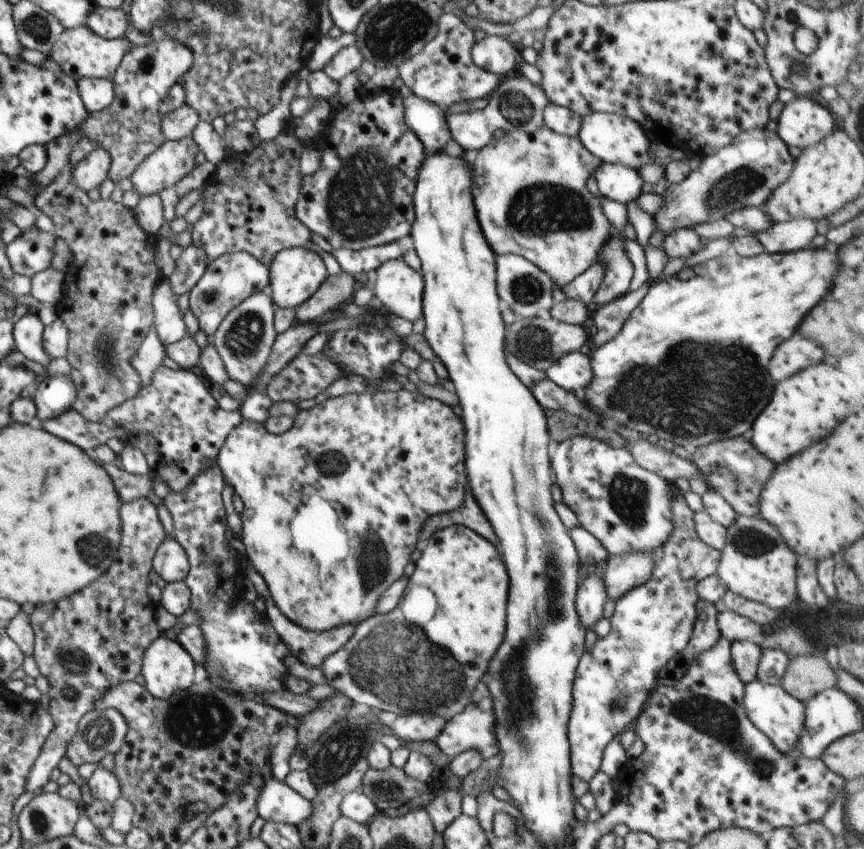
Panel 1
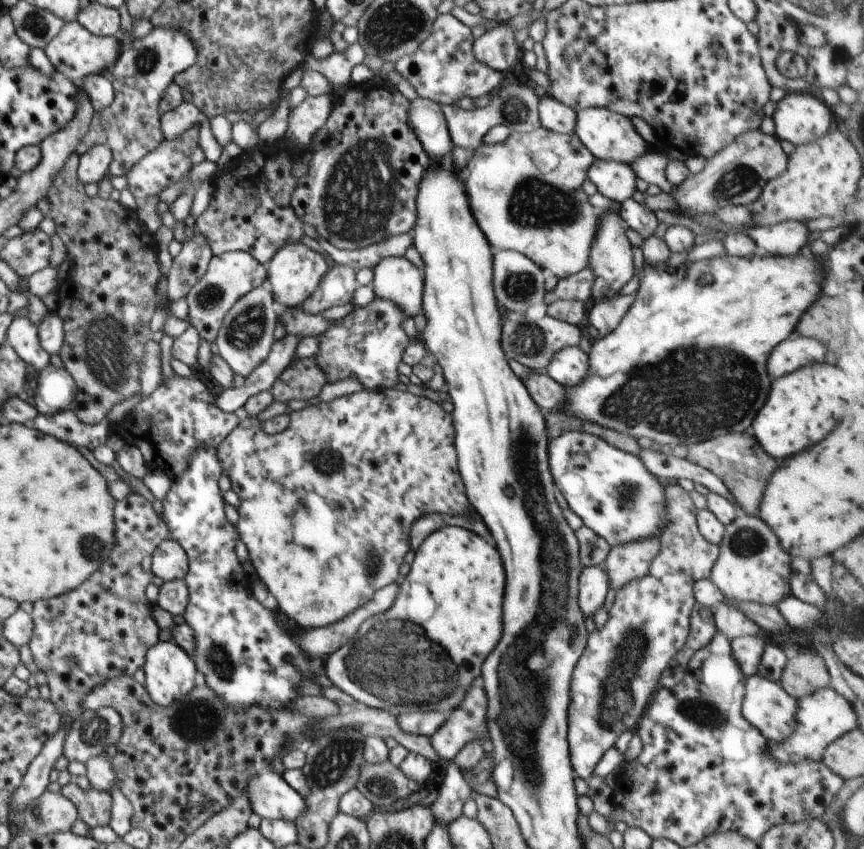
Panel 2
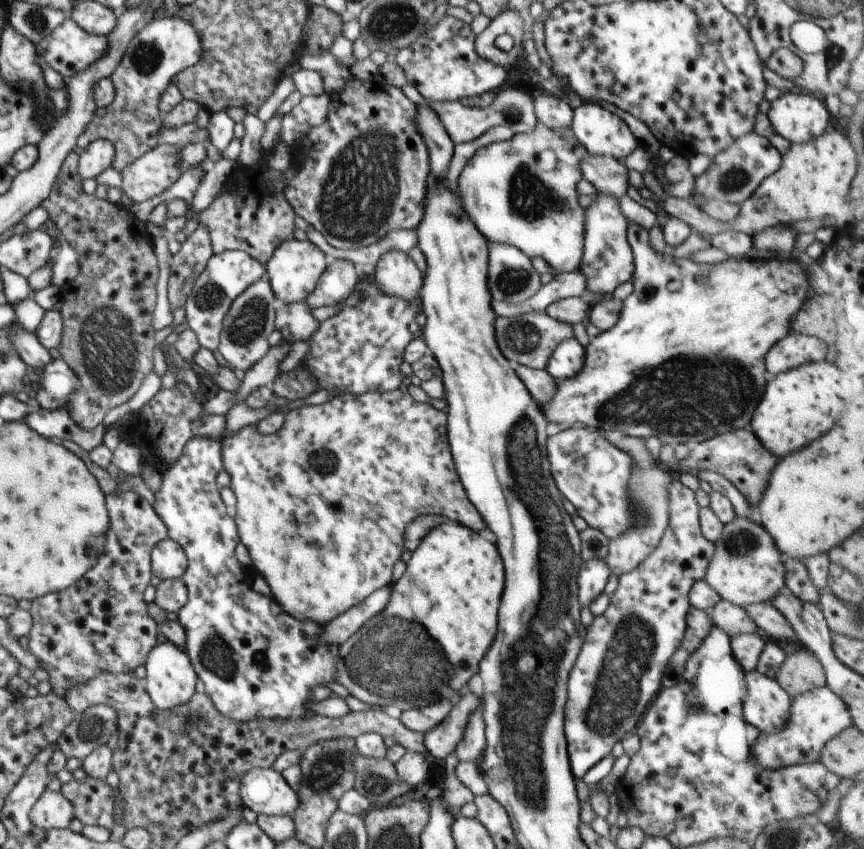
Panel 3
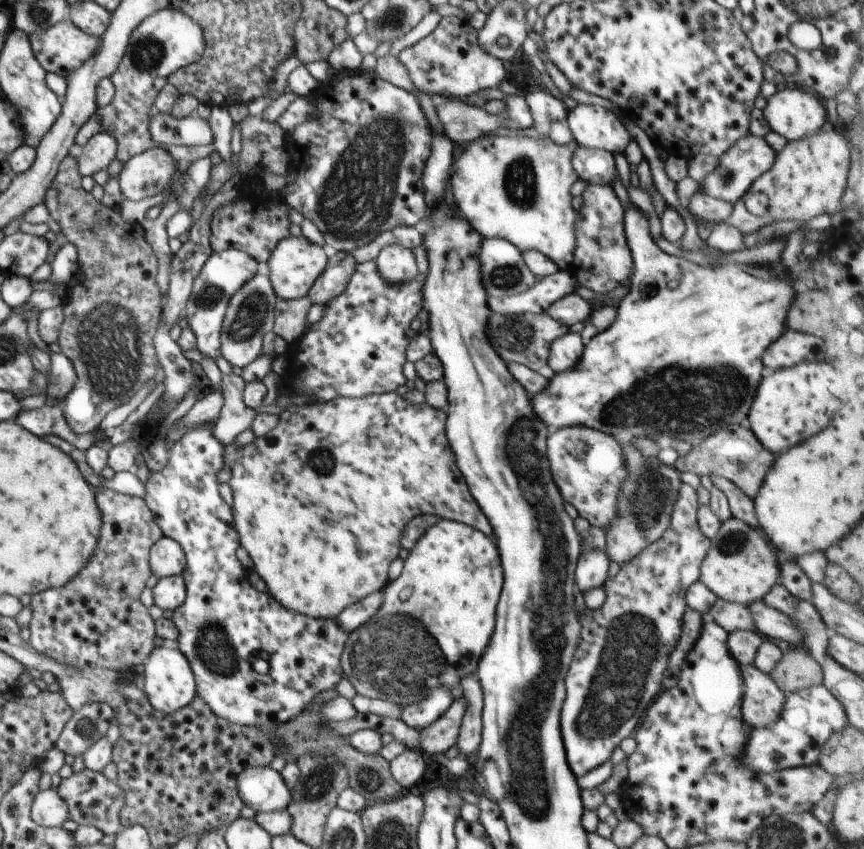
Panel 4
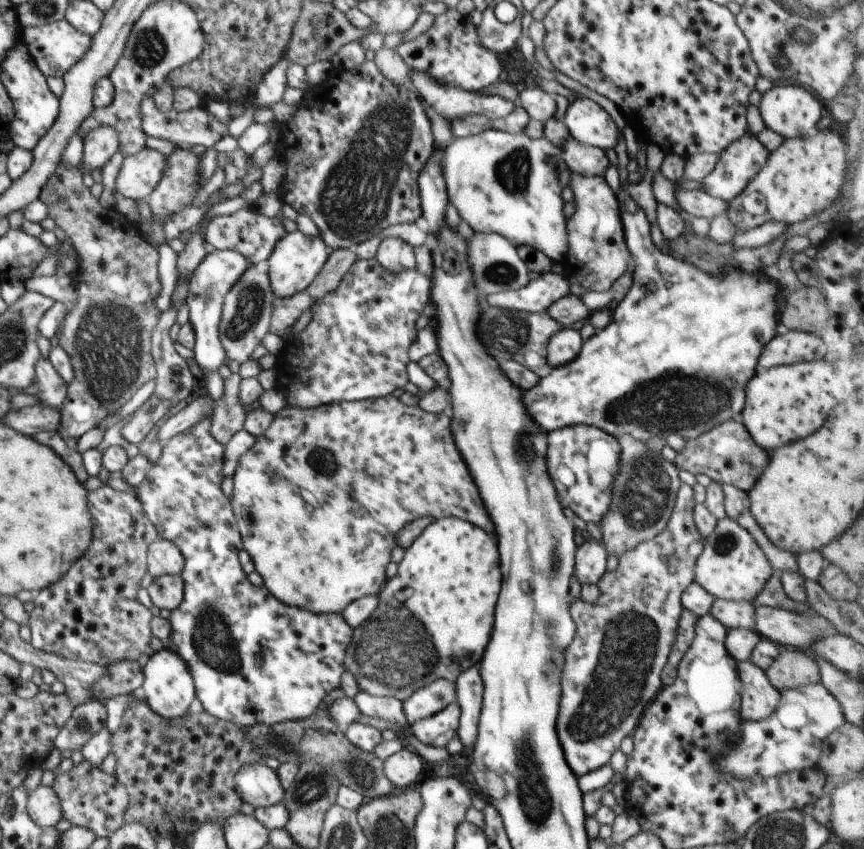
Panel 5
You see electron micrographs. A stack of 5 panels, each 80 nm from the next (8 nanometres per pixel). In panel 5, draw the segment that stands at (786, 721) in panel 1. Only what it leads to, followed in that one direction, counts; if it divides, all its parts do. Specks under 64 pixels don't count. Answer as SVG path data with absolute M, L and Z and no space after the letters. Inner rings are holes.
M752 661L737 662L742 681L741 718L744 722L763 721L775 712L781 692L772 686L767 674Z

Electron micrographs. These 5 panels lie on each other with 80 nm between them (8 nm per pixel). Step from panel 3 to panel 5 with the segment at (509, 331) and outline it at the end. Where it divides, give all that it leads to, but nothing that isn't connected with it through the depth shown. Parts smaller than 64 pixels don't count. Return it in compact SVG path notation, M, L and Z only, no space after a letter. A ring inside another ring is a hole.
M482 299L482 316L478 324L477 335L484 343L487 351L500 363L513 360L535 372L539 377L545 377L553 369L547 361L547 346L549 340L564 327L554 320L547 312L529 313L490 308L486 299Z

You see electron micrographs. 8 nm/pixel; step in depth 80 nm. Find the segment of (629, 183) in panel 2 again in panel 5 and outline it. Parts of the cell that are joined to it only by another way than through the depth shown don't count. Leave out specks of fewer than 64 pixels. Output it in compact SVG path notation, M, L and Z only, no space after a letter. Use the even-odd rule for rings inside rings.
M571 138L563 148L563 157L568 168L585 177L604 177L604 172L610 165L605 150L585 145Z

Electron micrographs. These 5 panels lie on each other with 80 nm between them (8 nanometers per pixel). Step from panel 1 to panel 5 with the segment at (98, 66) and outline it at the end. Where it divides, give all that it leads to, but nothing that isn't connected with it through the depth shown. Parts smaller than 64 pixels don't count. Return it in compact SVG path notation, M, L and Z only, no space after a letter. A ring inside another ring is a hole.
M65 18L39 27L20 29L22 42L27 46L36 66L46 78L49 76L64 76L90 48L92 37L89 34L76 30Z

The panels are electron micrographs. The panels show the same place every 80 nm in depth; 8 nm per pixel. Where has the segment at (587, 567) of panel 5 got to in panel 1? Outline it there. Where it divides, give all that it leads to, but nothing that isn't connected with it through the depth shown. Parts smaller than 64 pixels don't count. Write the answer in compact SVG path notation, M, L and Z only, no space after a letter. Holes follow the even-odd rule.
M592 574L580 582L576 596L576 611L584 628L594 629L596 622L603 618L607 599L602 578Z

